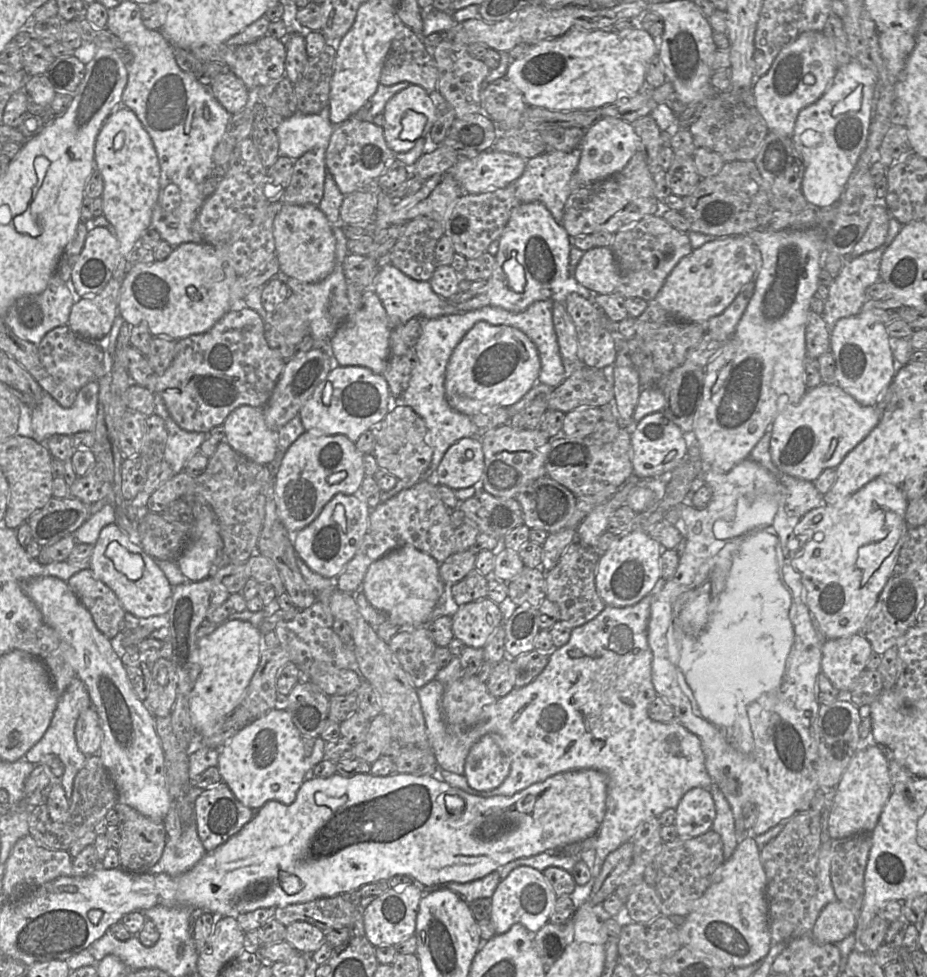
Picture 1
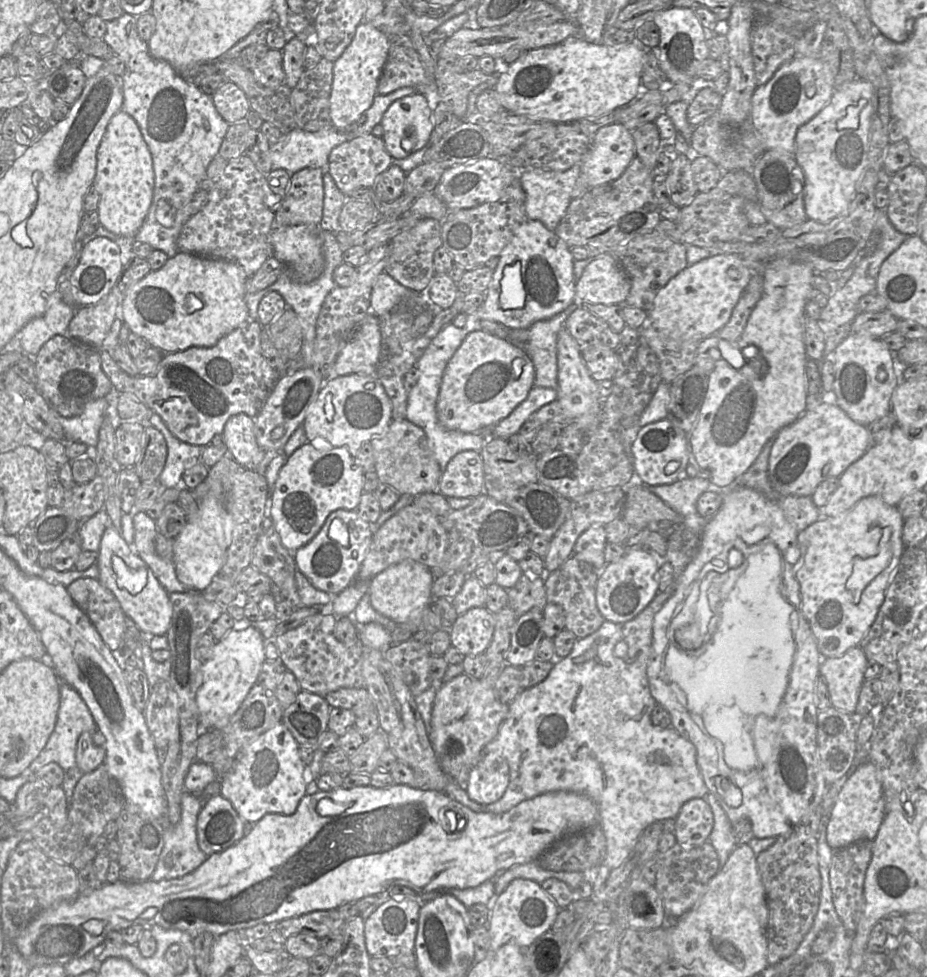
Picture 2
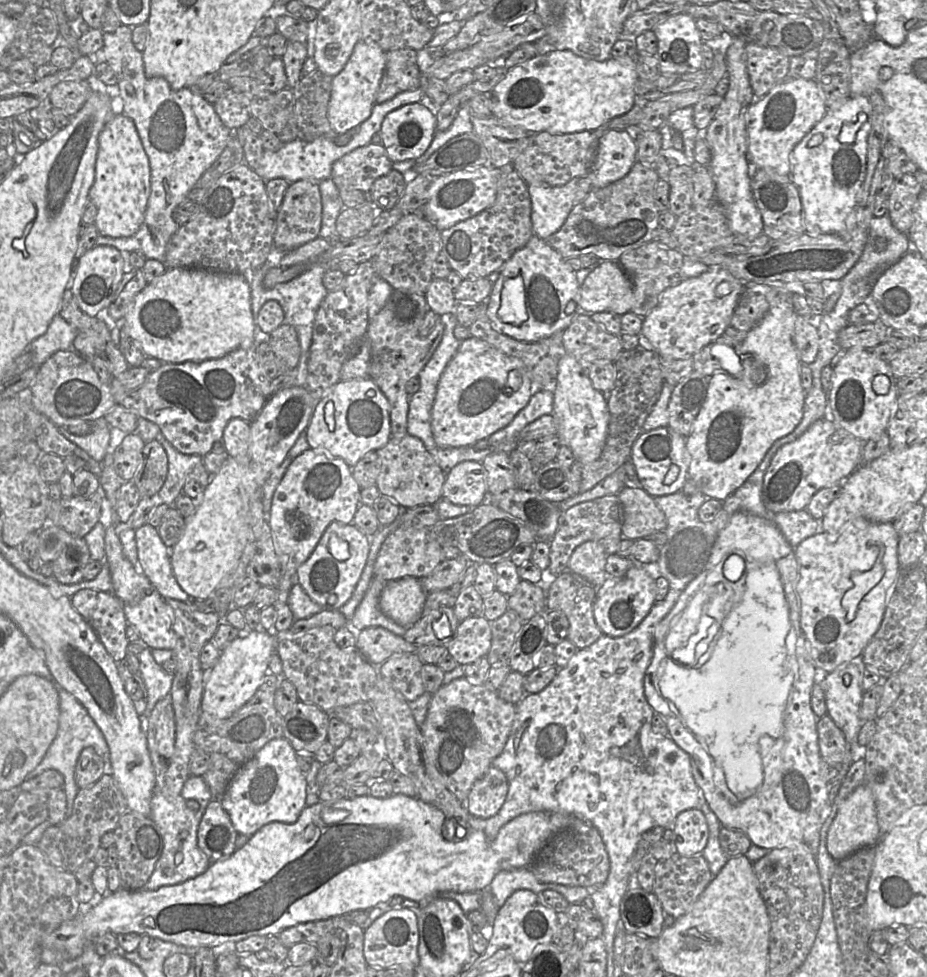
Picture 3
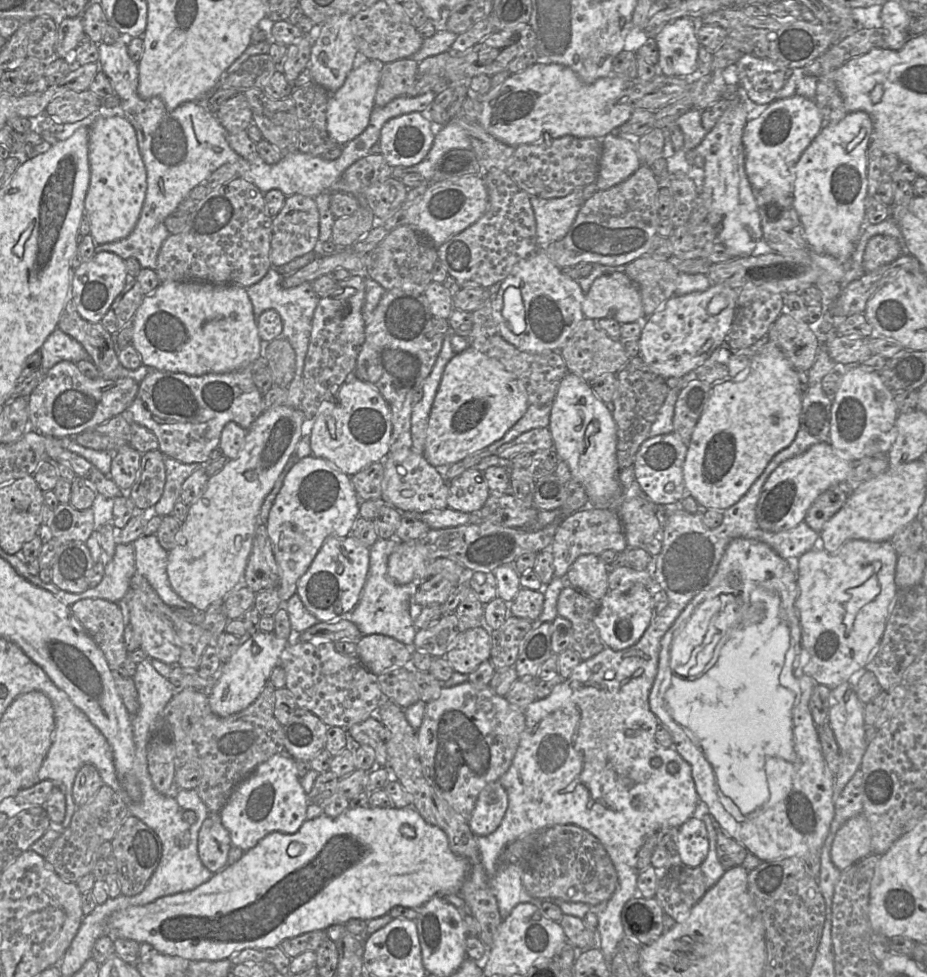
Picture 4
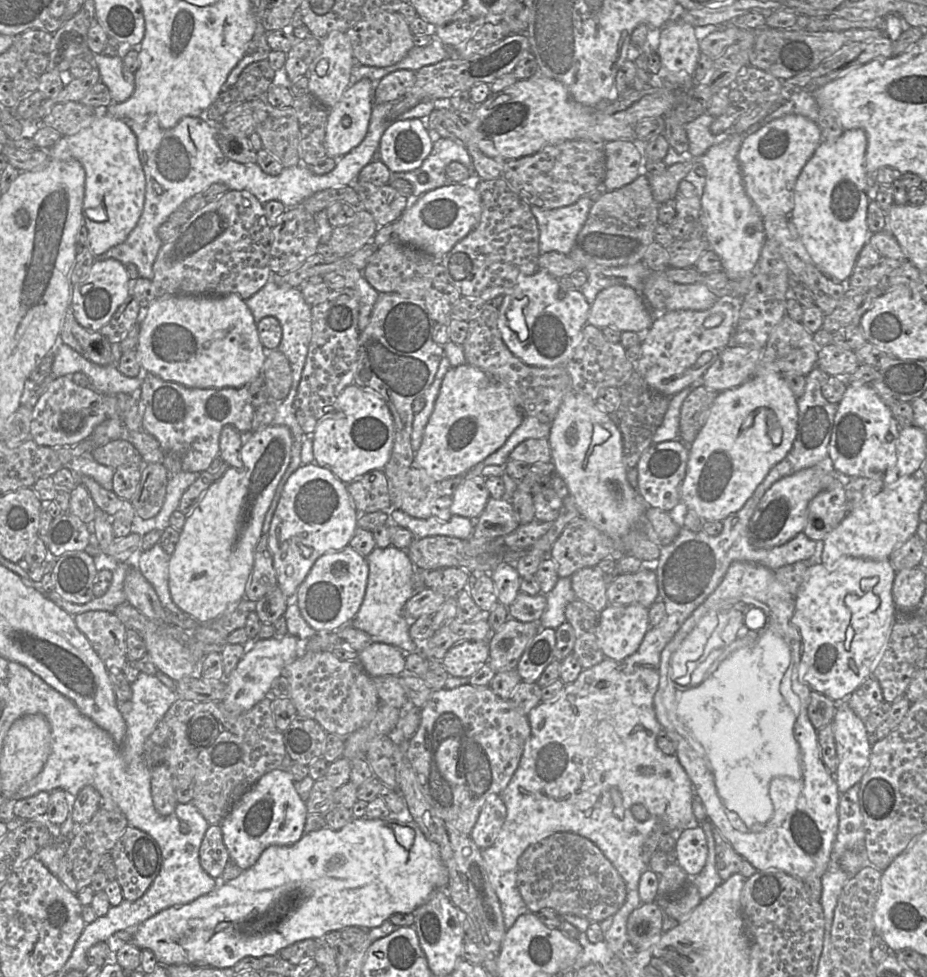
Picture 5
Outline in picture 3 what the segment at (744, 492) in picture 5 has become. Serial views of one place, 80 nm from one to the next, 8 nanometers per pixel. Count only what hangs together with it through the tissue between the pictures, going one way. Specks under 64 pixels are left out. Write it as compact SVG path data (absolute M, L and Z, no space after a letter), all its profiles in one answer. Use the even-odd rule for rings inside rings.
M777 291L767 314L736 346L738 355L742 357L741 374L731 375L722 371L709 377L706 399L686 438L690 455L688 478L708 498L721 502L726 500L756 470L774 442L792 433L802 419L806 392L800 377L802 363L793 342L797 316L792 304L792 293Z

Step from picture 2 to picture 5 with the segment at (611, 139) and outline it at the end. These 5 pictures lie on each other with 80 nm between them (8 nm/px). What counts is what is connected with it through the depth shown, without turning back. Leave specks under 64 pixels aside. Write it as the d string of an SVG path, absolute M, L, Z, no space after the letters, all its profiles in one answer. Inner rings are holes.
M612 140L604 145L606 175L601 193L614 191L633 182L639 176L642 158L630 140Z

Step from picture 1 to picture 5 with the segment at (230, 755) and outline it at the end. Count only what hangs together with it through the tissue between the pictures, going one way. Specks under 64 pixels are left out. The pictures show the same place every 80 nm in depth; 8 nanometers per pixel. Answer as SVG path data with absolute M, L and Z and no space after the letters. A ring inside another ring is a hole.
M275 769L264 774L221 823L230 860L244 871L252 867L269 846L293 845L305 834L306 817L306 803L298 795L291 774L286 769Z

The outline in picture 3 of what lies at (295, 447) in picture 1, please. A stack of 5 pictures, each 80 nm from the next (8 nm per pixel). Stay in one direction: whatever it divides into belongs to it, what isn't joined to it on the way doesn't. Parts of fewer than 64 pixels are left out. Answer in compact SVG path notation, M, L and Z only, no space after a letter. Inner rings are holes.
M309 448L292 461L275 491L269 521L281 563L281 580L277 587L279 604L287 604L291 589L298 582L299 567L311 556L327 527L334 521L353 523L360 504L361 488L353 477L352 468L343 459L331 456L323 449Z

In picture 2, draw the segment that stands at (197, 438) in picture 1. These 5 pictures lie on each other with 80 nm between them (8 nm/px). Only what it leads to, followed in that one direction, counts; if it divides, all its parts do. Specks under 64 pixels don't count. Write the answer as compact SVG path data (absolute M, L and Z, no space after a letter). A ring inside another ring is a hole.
M155 413L142 425L145 428L154 426L163 434L167 443L167 459L159 477L160 482L165 488L180 487L184 472L201 459L204 447L180 441L170 432L161 417Z

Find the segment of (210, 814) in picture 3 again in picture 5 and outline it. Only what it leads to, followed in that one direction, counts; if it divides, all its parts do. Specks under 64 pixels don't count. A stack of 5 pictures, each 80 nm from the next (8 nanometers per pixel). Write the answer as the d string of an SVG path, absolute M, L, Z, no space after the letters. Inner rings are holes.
M209 825L199 850L202 868L216 880L222 876L229 859L228 850L223 841L221 825Z

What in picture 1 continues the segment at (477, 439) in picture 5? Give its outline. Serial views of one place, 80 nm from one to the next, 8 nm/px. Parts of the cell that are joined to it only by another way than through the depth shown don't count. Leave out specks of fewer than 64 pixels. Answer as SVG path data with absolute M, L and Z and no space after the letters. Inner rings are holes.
M477 322L454 349L446 369L445 395L450 407L469 417L485 407L511 407L538 383L540 357L534 343L517 328Z

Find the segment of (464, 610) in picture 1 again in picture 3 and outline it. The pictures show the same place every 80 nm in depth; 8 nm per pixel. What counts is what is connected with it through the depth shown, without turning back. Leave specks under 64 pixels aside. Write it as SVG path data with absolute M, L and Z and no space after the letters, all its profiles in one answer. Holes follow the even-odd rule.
M484 615L469 617L459 622L447 651L459 665L465 666L486 657L491 648L491 622Z

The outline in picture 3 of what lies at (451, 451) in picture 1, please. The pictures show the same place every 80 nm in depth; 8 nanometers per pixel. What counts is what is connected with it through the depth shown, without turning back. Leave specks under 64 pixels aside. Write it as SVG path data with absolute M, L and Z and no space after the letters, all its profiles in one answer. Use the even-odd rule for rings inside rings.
M466 460L455 465L443 485L443 498L457 505L476 507L486 501L488 486L483 463Z

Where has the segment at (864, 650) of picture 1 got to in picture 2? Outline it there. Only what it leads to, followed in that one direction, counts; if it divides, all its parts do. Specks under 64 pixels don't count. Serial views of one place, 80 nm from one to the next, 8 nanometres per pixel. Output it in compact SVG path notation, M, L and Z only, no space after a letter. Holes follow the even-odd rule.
M861 646L850 648L840 657L822 659L820 675L828 686L833 707L856 715L867 664L868 660Z

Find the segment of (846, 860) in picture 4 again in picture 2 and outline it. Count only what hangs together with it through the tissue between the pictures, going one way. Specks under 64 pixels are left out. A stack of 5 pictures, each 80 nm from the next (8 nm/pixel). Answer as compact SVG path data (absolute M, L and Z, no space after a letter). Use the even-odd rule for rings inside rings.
M866 761L847 778L831 810L827 828L827 843L833 850L853 843L874 841L885 817L886 800L880 775L873 763Z

